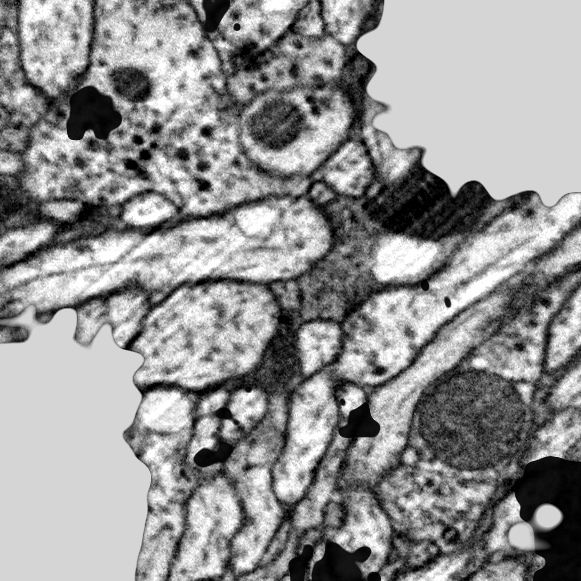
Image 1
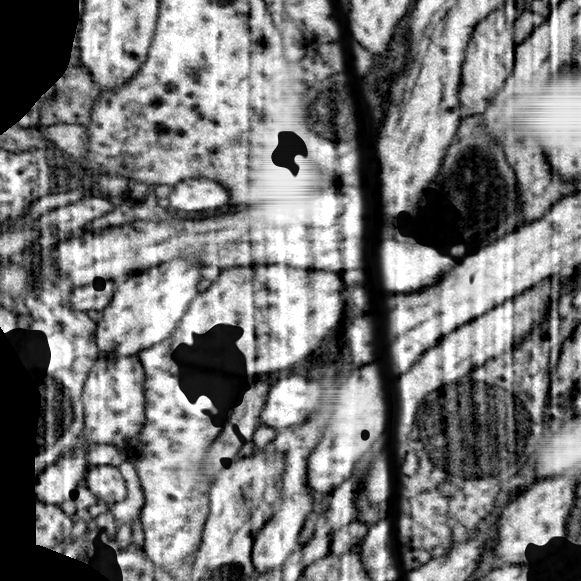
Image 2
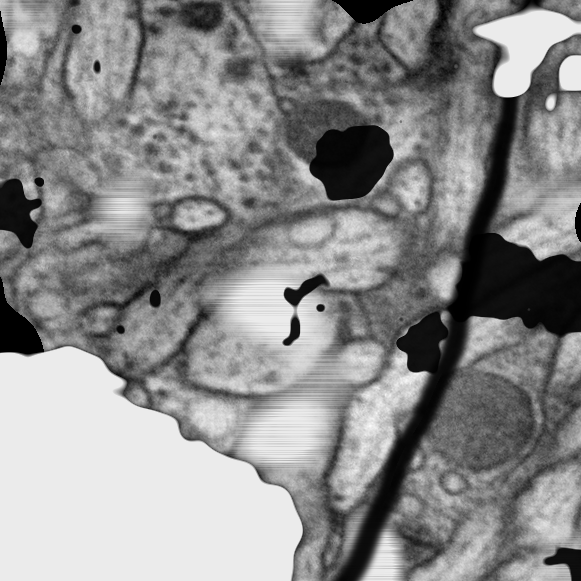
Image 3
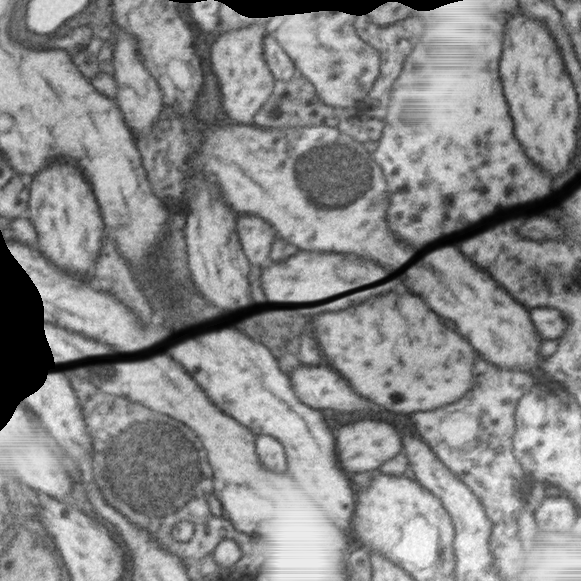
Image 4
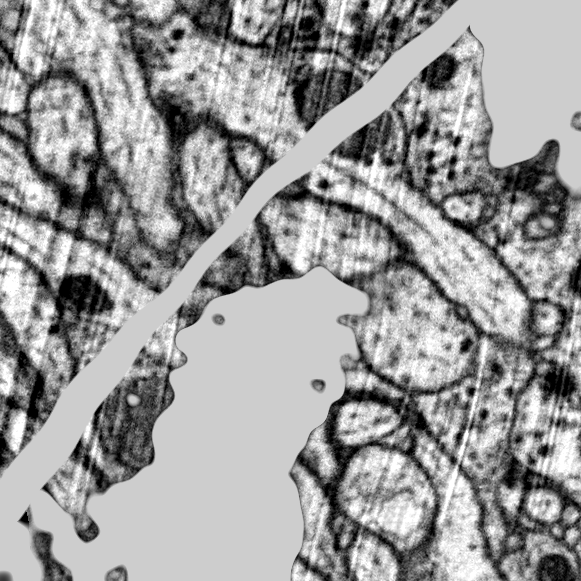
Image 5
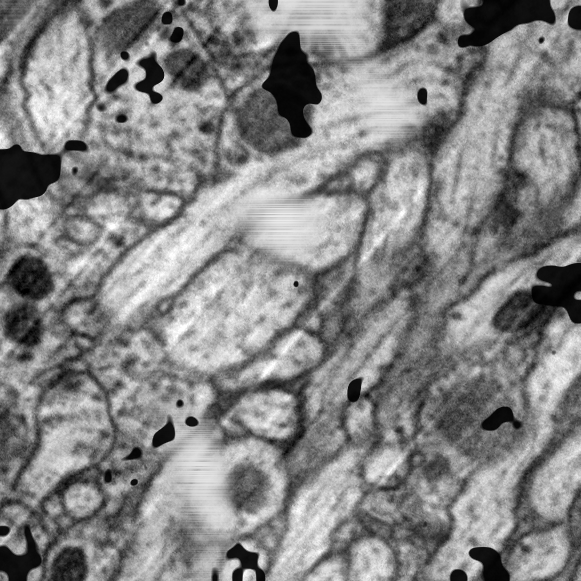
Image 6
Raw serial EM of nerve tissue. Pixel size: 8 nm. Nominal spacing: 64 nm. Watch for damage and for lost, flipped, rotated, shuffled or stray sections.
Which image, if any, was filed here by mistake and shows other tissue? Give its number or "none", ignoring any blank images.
none

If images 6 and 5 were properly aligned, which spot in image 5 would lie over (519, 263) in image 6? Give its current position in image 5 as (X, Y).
(86, 246)

